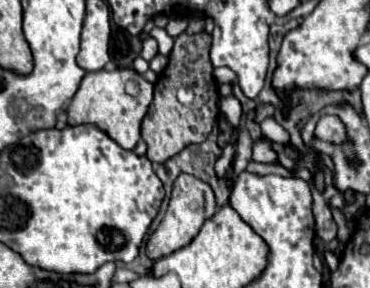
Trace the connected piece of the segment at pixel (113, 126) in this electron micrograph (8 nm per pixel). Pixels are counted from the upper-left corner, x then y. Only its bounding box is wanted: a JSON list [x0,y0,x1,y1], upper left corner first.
[67,68,153,150]

